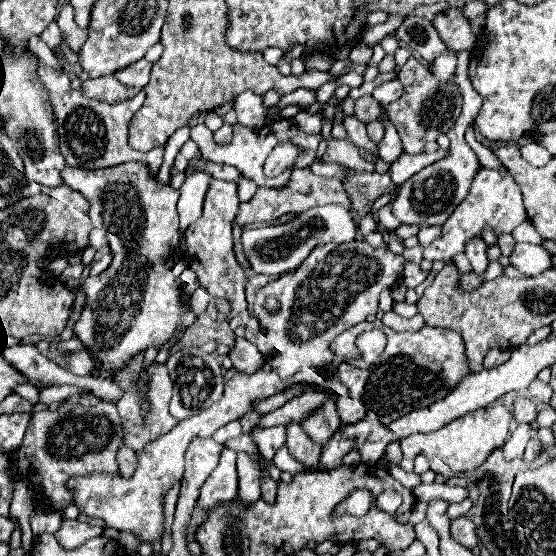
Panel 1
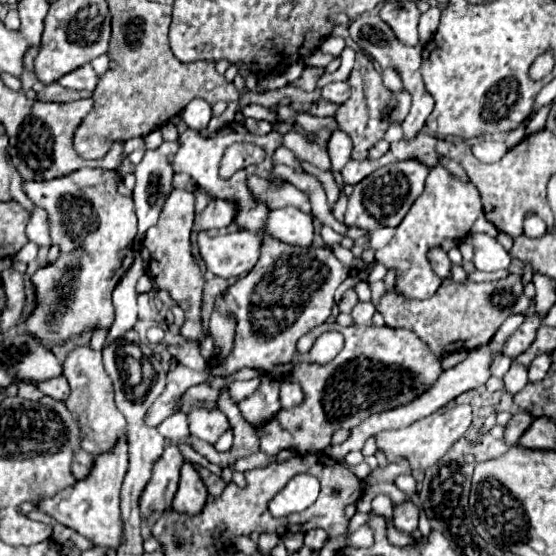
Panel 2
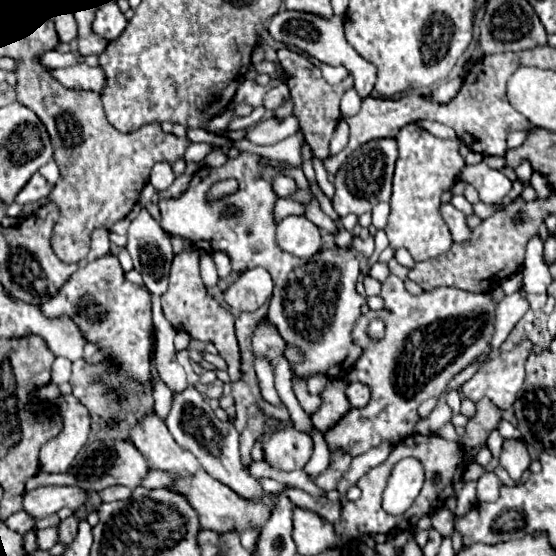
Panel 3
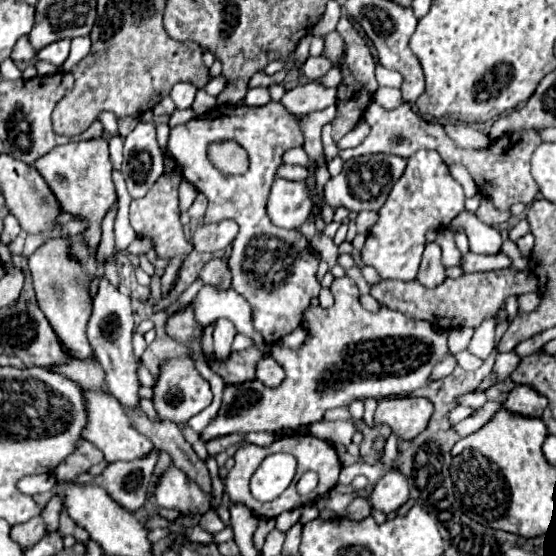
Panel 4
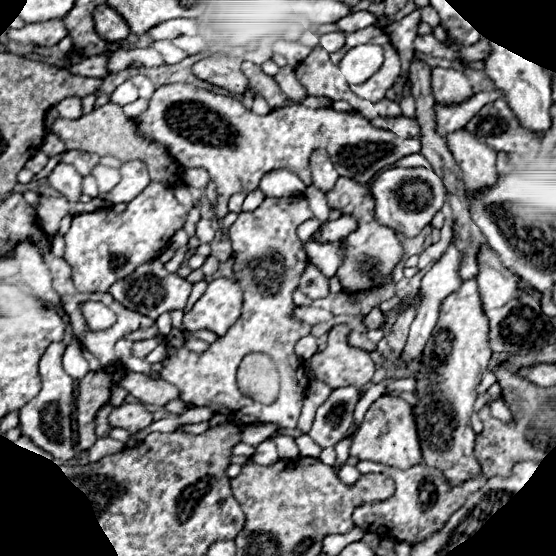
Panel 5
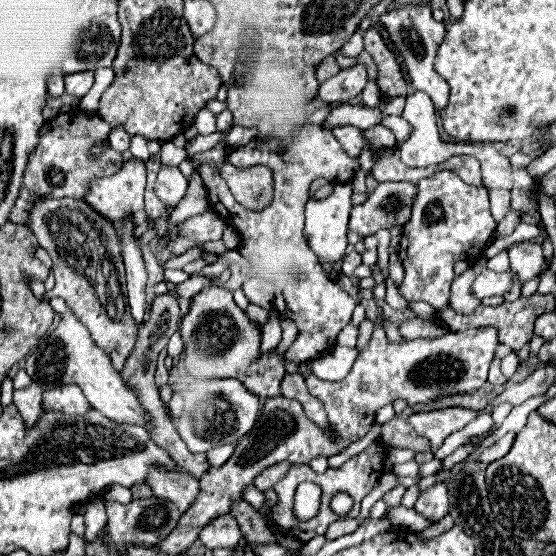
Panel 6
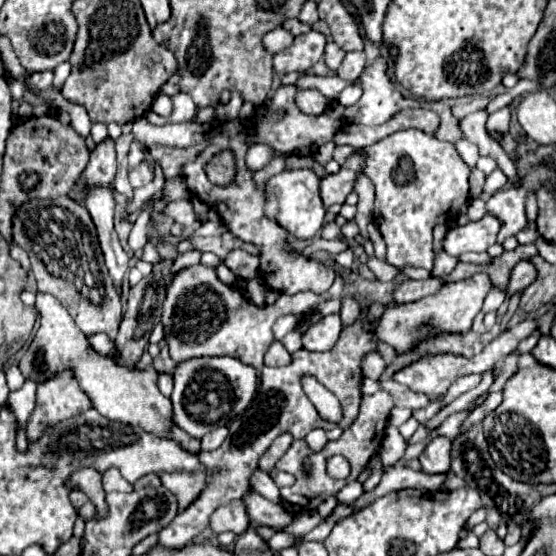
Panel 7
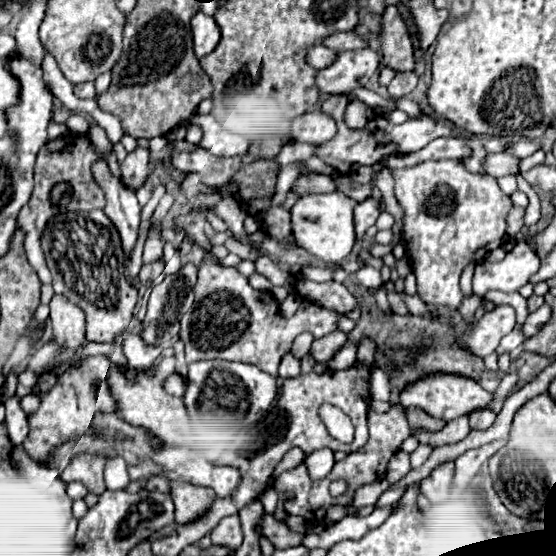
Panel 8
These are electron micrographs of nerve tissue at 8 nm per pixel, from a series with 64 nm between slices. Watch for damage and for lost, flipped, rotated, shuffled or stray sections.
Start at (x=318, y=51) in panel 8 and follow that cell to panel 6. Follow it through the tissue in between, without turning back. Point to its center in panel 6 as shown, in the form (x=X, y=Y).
(x=328, y=68)

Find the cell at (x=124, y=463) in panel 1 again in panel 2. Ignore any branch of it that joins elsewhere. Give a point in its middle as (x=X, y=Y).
(x=83, y=463)

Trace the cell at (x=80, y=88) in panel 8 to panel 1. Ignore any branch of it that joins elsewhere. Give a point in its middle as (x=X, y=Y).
(x=138, y=74)

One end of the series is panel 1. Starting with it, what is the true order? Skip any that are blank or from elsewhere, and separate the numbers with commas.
1, 2, 3, 4, 5, 6, 7, 8

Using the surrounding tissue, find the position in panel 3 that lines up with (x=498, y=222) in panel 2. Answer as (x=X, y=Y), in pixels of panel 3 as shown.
(x=481, y=152)

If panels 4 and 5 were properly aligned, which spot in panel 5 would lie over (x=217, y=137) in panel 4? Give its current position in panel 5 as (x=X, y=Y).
(x=256, y=400)

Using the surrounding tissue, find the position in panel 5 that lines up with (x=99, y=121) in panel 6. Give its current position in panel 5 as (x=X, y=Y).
(x=358, y=511)

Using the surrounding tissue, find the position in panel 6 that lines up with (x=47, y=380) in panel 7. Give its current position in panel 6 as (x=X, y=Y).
(x=57, y=380)

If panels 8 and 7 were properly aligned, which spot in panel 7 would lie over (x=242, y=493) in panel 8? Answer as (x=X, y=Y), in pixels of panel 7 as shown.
(x=239, y=483)

